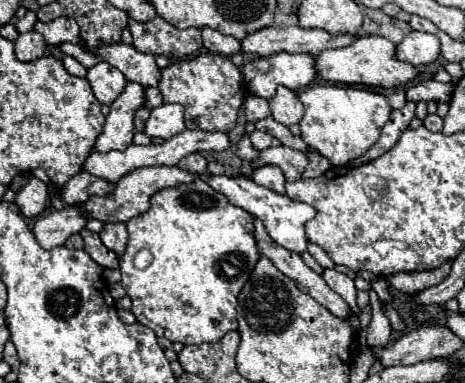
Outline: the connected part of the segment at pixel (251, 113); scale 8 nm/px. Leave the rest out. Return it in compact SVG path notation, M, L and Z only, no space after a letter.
M250 95L246 99L244 107L246 107L246 119L252 121L252 123L258 121L258 119L270 117L270 103L268 103L268 99L262 99L258 95Z

